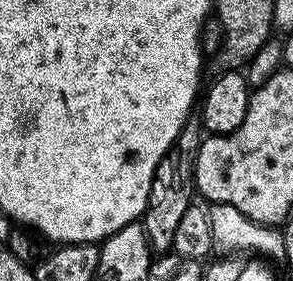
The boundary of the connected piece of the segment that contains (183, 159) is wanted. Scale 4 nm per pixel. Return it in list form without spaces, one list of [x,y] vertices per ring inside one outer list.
[[[198,117],[188,118],[187,123],[181,128],[177,140],[169,148],[169,152],[165,152],[165,156],[153,172],[153,184],[149,188],[149,200],[143,210],[141,221],[145,228],[145,236],[156,255],[163,256],[171,250],[173,236],[177,233],[177,227],[185,213],[185,208],[193,205],[193,199],[197,194],[195,188],[197,152],[204,137],[203,124]]]

